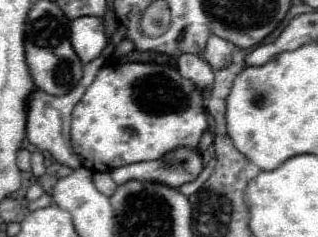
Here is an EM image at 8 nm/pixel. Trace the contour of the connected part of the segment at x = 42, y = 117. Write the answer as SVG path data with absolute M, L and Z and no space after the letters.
M111 45L109 49L105 49L97 59L93 59L93 61L87 63L87 65L83 65L83 77L81 77L81 81L79 81L77 87L75 87L73 91L69 91L67 95L63 95L63 97L53 97L53 95L47 95L45 91L35 89L35 91L31 91L31 95L29 95L29 99L27 99L27 139L29 139L35 147L39 147L39 149L43 149L43 151L49 151L49 153L55 157L55 161L59 161L59 163L63 163L63 165L67 165L67 167L71 167L71 169L81 167L79 155L73 151L73 147L71 147L71 137L69 137L71 113L73 113L73 107L75 107L75 105L79 103L79 99L83 97L85 89L93 83L97 71L107 63L109 55L113 55L113 45Z

